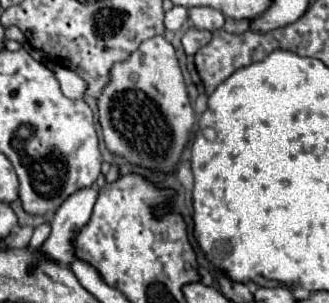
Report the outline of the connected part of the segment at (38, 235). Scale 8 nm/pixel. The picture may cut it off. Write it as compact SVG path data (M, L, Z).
M41 223L41 225L37 225L35 231L33 231L33 237L31 237L31 241L29 241L29 247L39 247L39 245L47 239L49 231L51 231L49 223Z

